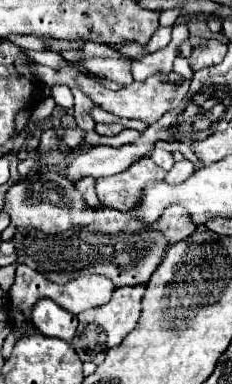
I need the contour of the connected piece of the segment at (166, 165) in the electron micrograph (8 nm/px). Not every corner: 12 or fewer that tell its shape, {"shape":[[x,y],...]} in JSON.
{"shape":[[155,148],[151,152],[159,168],[169,172],[173,166],[173,156],[169,152]]}

